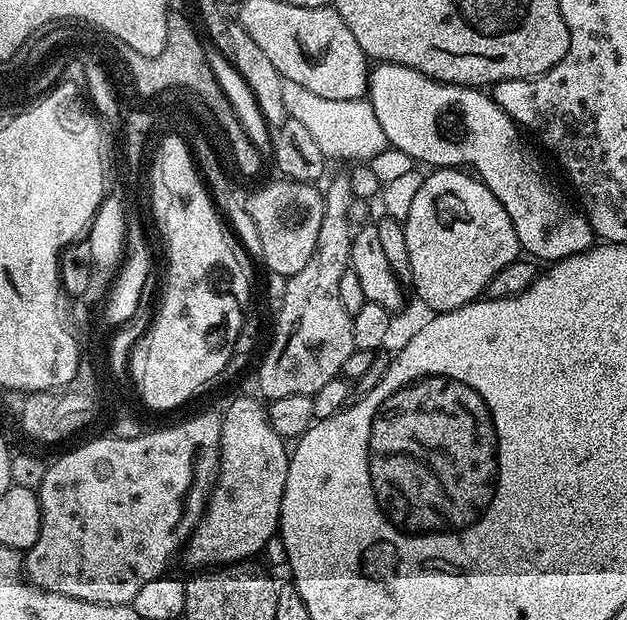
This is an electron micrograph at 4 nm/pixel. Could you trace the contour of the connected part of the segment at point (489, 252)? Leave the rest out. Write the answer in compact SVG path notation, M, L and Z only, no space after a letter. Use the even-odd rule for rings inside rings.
M436 169L428 174L421 178L418 194L410 204L410 213L402 222L406 249L410 253L411 290L416 290L417 297L429 307L429 312L439 313L475 303L487 292L494 273L521 258L522 252L510 213L506 213L502 201L498 201L475 174L464 169Z

